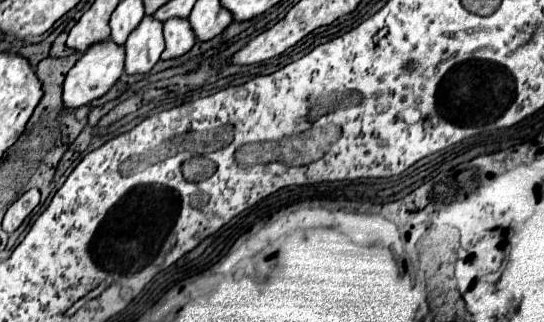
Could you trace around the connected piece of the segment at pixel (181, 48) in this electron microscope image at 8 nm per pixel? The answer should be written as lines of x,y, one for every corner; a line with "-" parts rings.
168,20
168,24
164,24
164,42
166,48
162,52
162,60
174,60
184,56
196,42
196,38
192,38
192,28
188,28
188,20

